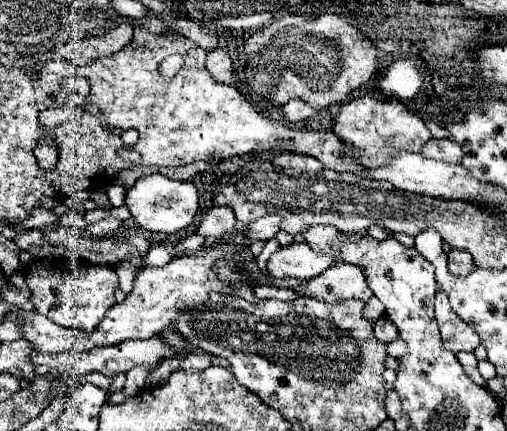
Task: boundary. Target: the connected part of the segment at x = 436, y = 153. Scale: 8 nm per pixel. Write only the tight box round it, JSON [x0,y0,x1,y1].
[423,138,463,160]

